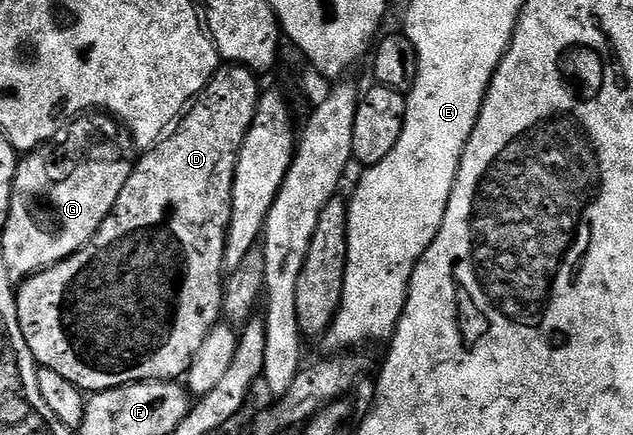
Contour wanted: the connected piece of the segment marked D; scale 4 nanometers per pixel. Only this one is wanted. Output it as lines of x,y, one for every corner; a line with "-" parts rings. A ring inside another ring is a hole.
226,63
217,69
197,100
189,106
185,116
177,122
173,132
163,136
154,148
145,150
141,154
142,158
135,163
134,170
132,168
129,170
124,187
120,191
120,199
116,199
112,211
106,216
104,223
96,231
96,235
92,235
90,242
60,263
49,265
47,269
41,269
39,273
30,274
17,286
16,311
20,331
24,335
24,343
28,343
28,351
32,351
35,362
41,368
56,371
56,375
68,379
68,383
72,383
86,395
108,391
121,385
131,385
137,381
178,381
185,378
186,372
192,367
192,359
196,359
196,351
200,351
204,339
208,337
215,325
219,324
223,316
226,232
230,229
234,176
242,144
248,135
252,119
256,115
260,96
257,80
259,81
259,78
242,65

